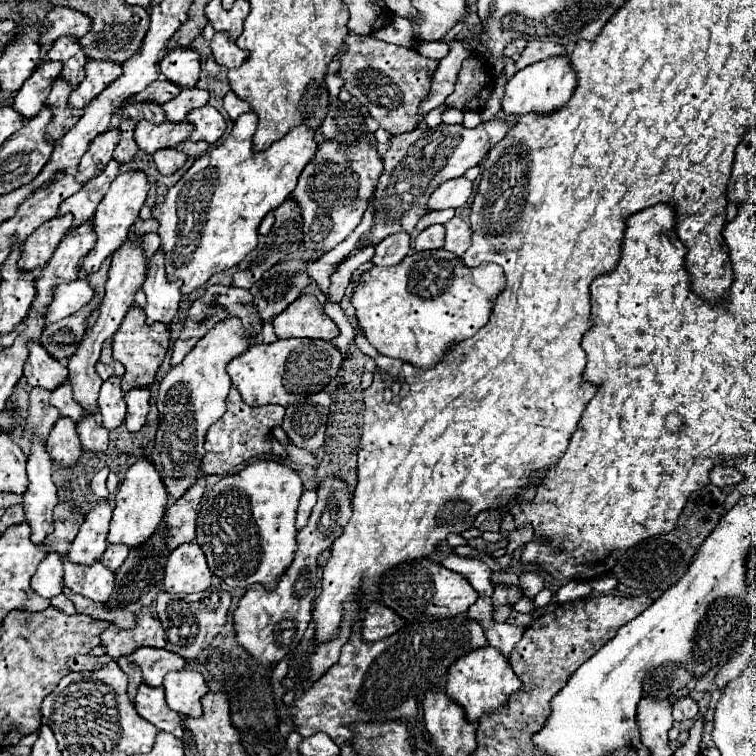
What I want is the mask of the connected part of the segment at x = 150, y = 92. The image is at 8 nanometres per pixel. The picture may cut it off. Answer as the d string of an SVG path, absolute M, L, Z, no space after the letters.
M157 79L153 81L149 87L145 87L141 93L135 93L135 97L129 97L127 103L139 103L139 101L153 101L163 105L165 101L171 101L173 97L177 97L177 93L181 93L181 89L177 85L173 85L167 79Z

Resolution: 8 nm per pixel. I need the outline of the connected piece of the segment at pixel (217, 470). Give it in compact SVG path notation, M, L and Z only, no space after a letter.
M231 389L227 395L227 411L225 415L215 421L207 435L205 435L205 457L201 461L199 471L207 475L229 475L235 467L269 455L271 453L271 431L283 423L285 407L281 405L263 405L263 407L249 407L243 403L237 389Z

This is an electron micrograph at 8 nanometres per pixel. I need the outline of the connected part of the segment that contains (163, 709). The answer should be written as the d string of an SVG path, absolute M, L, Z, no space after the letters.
M141 685L137 689L135 709L137 709L137 713L145 721L153 723L159 731L167 731L167 733L171 733L175 737L183 737L181 717L179 717L179 713L173 713L167 707L163 687L147 687L147 685Z

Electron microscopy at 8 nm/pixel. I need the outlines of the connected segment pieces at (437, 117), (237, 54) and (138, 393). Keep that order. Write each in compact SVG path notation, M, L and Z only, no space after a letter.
M442 104L441 106L437 107L436 109L433 109L430 111L426 117L425 117L425 123L428 127L437 127L441 121L441 114L444 112L445 109L450 108L450 106L447 106L446 104Z
M215 33L213 35L211 51L213 51L213 59L221 67L227 67L227 69L235 69L247 59L247 51L239 49L233 41L229 41L227 33Z
M133 389L125 395L127 403L127 417L125 427L129 433L137 433L147 419L149 413L149 389Z

